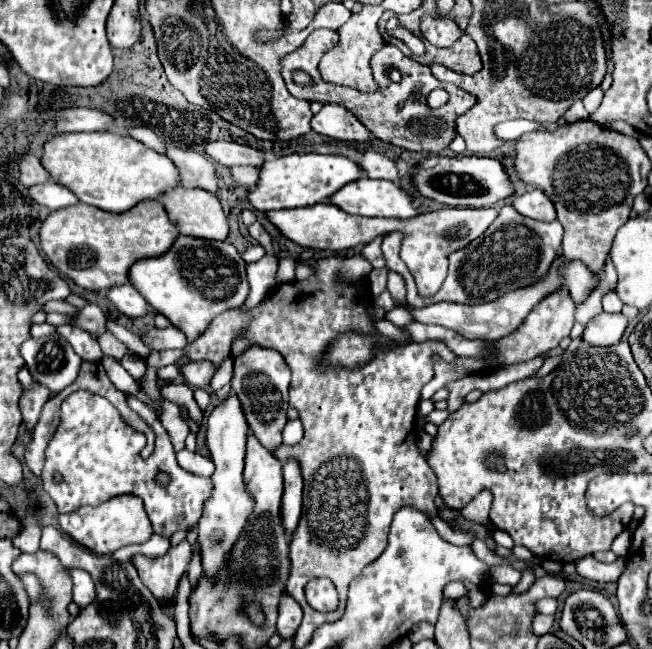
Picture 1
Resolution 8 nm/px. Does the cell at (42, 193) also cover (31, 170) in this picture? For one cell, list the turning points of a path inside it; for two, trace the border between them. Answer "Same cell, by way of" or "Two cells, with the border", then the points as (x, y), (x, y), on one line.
Two cells, with the border (28, 189), (30, 187), (36, 186), (37, 184), (44, 184), (45, 182), (50, 181)

